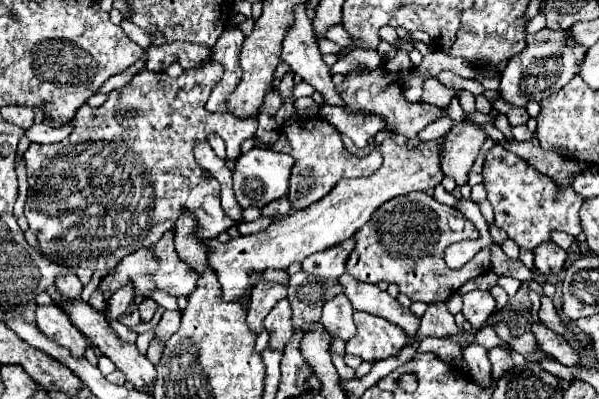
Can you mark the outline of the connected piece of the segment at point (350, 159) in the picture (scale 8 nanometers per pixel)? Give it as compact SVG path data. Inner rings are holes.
M297 118L293 120L289 126L281 128L277 142L267 144L255 138L255 146L265 146L265 148L273 148L279 152L287 152L295 158L295 168L291 170L291 178L289 178L289 202L293 210L303 210L309 208L311 204L315 204L317 200L321 200L323 196L327 196L331 192L331 188L345 176L367 176L367 170L361 168L361 158L353 156L343 140L339 130L329 124L323 118Z

